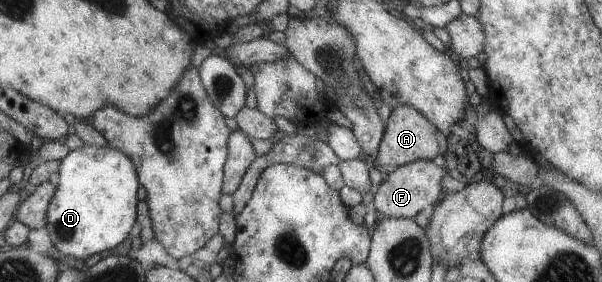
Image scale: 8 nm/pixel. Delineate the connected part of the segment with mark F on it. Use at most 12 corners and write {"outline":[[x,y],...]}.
{"outline":[[415,160],[389,172],[371,209],[415,218],[443,197],[444,166]]}

